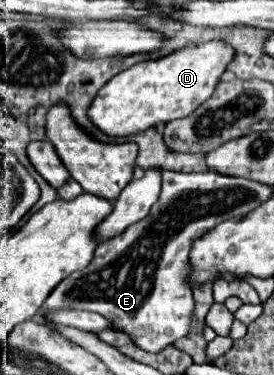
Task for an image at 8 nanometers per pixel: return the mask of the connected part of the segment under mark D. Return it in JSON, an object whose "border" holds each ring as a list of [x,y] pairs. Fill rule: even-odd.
{"border":[[[214,39],[198,45],[186,45],[160,59],[140,61],[114,75],[104,89],[100,89],[88,115],[98,129],[112,137],[126,137],[148,127],[162,127],[168,121],[188,117],[214,93],[220,83],[220,75],[232,59],[232,45]]]}

